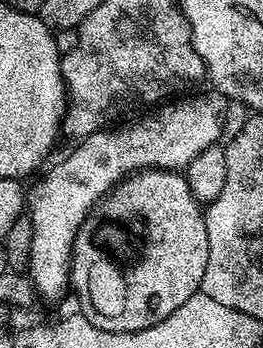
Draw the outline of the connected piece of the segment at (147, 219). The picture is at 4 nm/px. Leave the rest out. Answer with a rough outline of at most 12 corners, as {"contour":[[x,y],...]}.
{"contour":[[139,170],[71,249],[78,309],[137,332],[200,293],[204,207]]}

